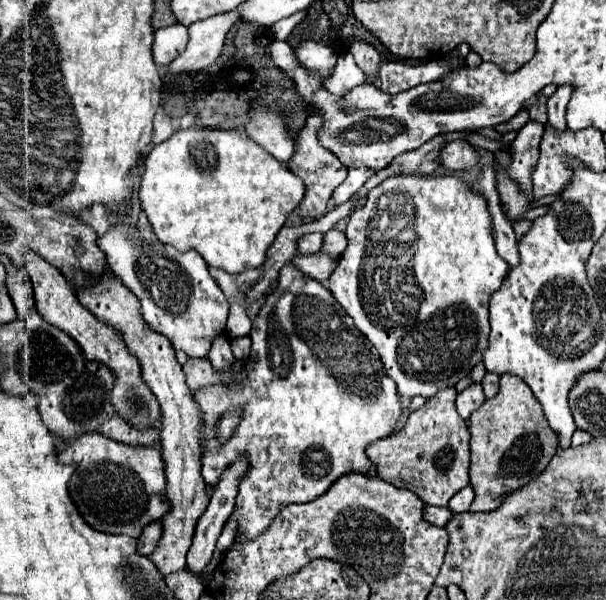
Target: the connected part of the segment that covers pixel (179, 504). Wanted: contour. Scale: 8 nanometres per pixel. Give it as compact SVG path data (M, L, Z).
M108 275L108 279L102 279L98 285L90 289L78 289L78 299L86 309L90 309L100 321L106 321L108 325L116 325L116 329L122 333L128 349L138 357L142 365L142 375L152 389L152 393L158 397L162 407L162 427L160 427L160 451L162 461L166 467L166 491L170 501L170 511L164 515L164 535L150 555L154 565L160 569L162 575L180 571L186 567L186 553L190 549L190 541L196 529L196 523L200 515L206 511L210 495L206 489L206 483L200 475L202 465L202 447L204 447L204 435L202 435L202 413L196 405L192 391L188 389L184 381L184 373L180 363L174 357L172 343L164 339L160 333L154 333L142 313L138 299L114 277Z

